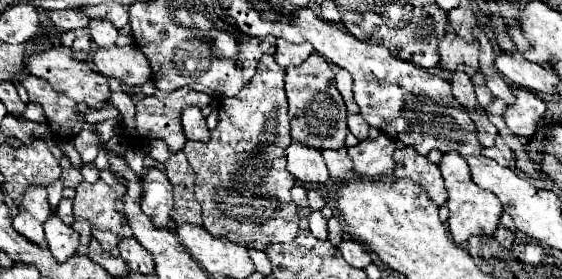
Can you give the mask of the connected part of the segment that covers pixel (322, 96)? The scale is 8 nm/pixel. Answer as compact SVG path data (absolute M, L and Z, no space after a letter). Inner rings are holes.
M311 54L303 64L287 68L285 92L287 92L289 116L291 116L291 138L295 142L307 144L317 150L345 148L345 136L349 132L347 108L345 108L345 102L343 102L339 90L335 88L335 80L333 80L329 62L323 56Z

